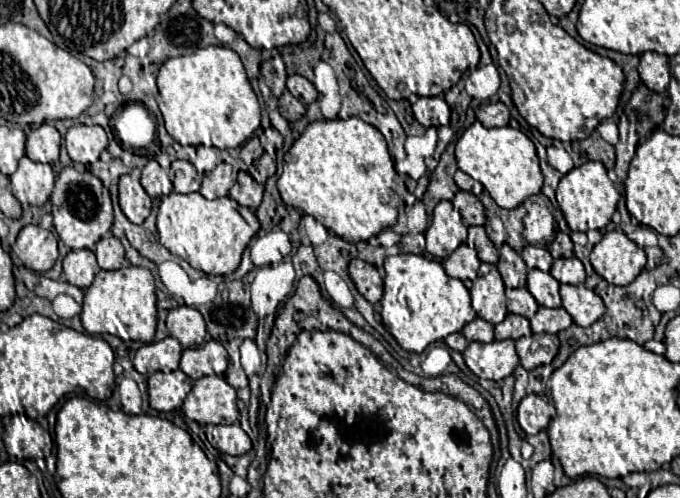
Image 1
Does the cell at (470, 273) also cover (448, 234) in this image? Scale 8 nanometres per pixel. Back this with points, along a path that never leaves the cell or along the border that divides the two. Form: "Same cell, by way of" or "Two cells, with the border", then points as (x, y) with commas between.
Two cells, with the border (441, 261), (446, 260), (458, 246), (466, 243)

